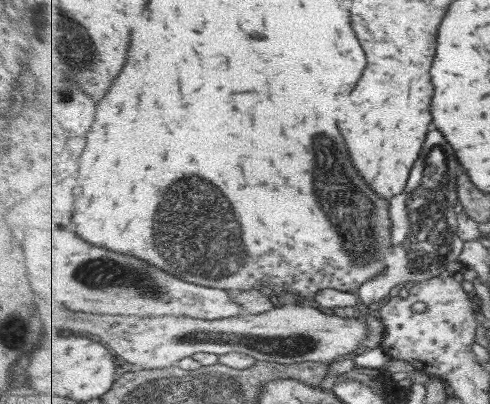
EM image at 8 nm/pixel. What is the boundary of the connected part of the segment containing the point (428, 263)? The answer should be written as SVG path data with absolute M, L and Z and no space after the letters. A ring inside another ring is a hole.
M439 130L429 132L429 140L425 142L425 148L421 152L421 160L417 160L413 172L409 175L409 180L405 191L391 197L391 219L393 219L393 254L384 262L384 269L379 272L377 278L365 282L360 286L357 294L360 300L368 307L373 304L381 304L385 298L389 298L391 290L397 284L406 284L409 280L429 280L439 275L447 269L451 263L459 260L459 255L464 250L464 240L459 236L458 213L455 212L457 202L460 202L457 192L457 156L451 146L447 146L447 140L441 136Z

